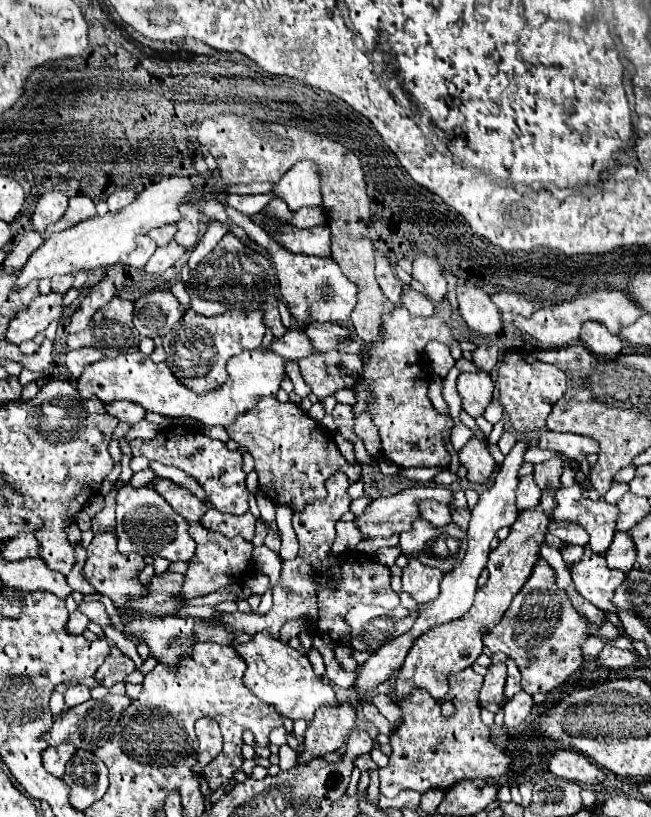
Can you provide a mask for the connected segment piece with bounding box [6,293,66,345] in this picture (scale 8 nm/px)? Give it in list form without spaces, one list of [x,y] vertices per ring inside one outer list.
[[[50,293],[50,295],[40,295],[36,297],[28,309],[20,311],[6,333],[6,341],[20,345],[22,341],[30,341],[34,339],[36,333],[46,331],[46,327],[52,321],[58,321],[64,313],[64,305],[62,305],[62,293]]]

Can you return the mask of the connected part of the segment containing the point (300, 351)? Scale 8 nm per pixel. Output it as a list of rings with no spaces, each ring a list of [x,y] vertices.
[[[288,331],[282,339],[272,339],[272,349],[280,357],[292,359],[292,361],[304,359],[304,357],[310,357],[312,353],[316,353],[308,335],[304,335],[302,331]]]

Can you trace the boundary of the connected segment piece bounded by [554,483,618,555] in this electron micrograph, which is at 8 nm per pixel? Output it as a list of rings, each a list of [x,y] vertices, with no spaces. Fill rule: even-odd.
[[[577,483],[571,487],[560,487],[556,503],[558,507],[554,507],[554,519],[580,523],[590,535],[588,547],[596,555],[604,555],[614,537],[614,525],[618,517],[616,505],[610,505],[604,499],[592,501],[584,497]]]

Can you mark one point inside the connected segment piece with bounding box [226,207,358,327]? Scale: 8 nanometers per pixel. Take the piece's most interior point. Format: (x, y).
(314, 288)

